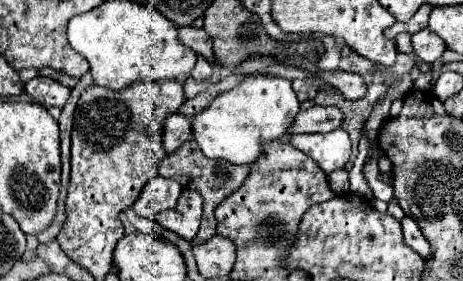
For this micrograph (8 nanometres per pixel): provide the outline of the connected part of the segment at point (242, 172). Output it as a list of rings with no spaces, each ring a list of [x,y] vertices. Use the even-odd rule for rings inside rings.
[[[188,139],[178,151],[166,155],[160,165],[158,165],[158,173],[162,177],[168,177],[168,179],[174,179],[178,181],[184,189],[194,189],[202,195],[204,199],[204,213],[202,213],[202,225],[200,225],[200,231],[198,235],[194,237],[194,241],[206,241],[210,239],[214,233],[216,233],[216,219],[214,219],[214,211],[220,203],[222,197],[226,195],[232,195],[238,187],[242,187],[242,183],[246,181],[246,177],[250,175],[250,167],[238,167],[234,163],[226,163],[226,161],[210,161],[202,155],[202,151],[198,151],[198,143],[194,143],[194,139]]]

